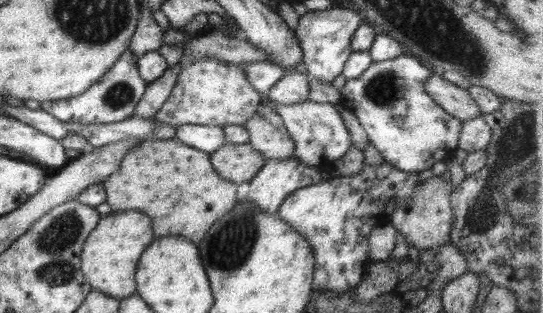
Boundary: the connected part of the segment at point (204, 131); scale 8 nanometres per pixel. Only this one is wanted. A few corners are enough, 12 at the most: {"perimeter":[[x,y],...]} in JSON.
{"perimeter":[[176,126],[176,139],[204,153],[226,144],[223,127]]}

